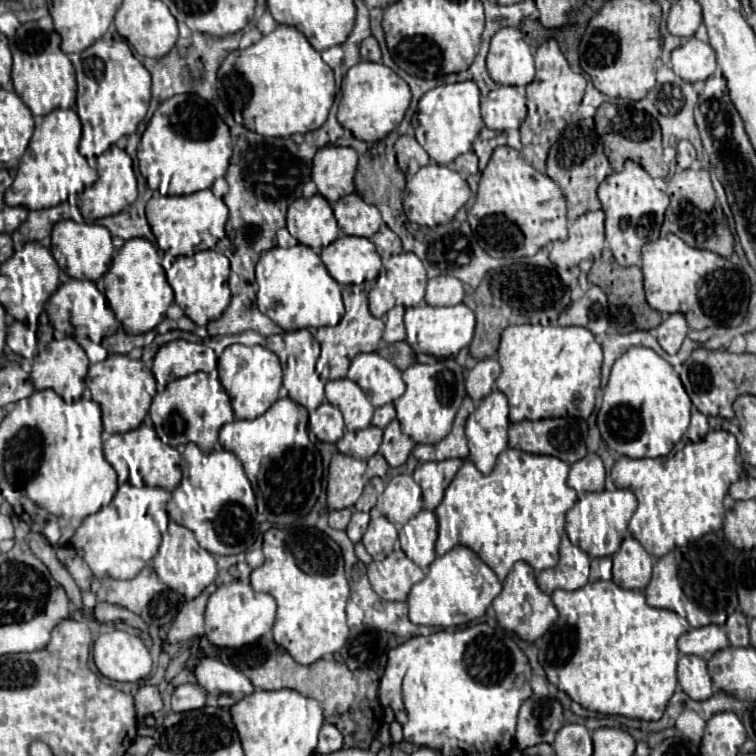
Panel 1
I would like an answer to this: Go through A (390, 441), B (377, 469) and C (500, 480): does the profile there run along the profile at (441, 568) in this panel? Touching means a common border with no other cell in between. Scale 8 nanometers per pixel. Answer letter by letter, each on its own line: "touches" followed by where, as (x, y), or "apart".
A: apart
B: apart
C: touches (476, 555)

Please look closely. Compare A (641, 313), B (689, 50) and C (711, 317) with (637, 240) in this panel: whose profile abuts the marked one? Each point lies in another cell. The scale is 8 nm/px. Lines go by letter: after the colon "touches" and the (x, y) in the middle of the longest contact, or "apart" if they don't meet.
A: touches (619, 263)
B: apart
C: touches (644, 244)

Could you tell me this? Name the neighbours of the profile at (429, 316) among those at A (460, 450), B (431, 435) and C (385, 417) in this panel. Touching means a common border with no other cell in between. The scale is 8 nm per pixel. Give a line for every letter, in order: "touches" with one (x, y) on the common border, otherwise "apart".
A: apart
B: touches (443, 358)
C: apart

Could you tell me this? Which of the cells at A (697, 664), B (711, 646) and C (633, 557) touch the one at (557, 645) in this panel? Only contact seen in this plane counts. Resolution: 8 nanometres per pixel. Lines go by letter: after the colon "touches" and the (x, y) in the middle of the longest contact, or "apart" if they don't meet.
A: touches (675, 670)
B: touches (678, 640)
C: touches (616, 583)

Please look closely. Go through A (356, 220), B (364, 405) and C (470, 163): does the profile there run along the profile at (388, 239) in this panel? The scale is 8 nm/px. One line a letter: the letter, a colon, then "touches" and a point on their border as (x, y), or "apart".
A: touches (377, 231)
B: apart
C: apart

